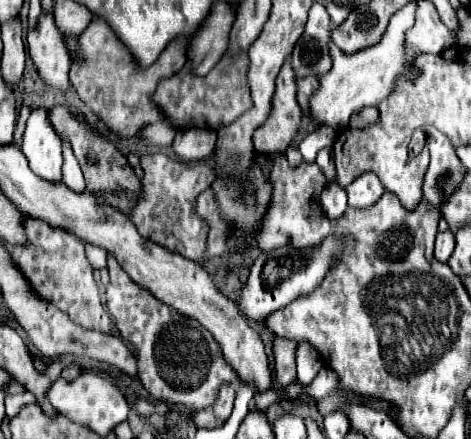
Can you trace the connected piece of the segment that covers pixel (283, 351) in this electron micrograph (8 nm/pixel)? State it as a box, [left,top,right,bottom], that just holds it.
[274,338,297,386]

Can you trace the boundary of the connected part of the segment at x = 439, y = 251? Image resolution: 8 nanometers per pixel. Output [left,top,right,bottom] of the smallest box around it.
[434,230,454,262]

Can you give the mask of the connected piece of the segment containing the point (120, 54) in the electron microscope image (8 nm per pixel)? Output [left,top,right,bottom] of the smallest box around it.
[70,18,188,138]

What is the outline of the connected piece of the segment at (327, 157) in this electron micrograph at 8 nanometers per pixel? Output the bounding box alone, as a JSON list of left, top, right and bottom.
[316,148,334,182]

